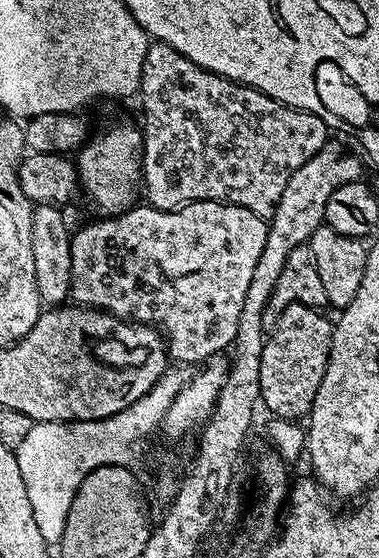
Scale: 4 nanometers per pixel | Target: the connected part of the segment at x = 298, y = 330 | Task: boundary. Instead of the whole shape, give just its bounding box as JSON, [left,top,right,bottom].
[260,305,334,422]

